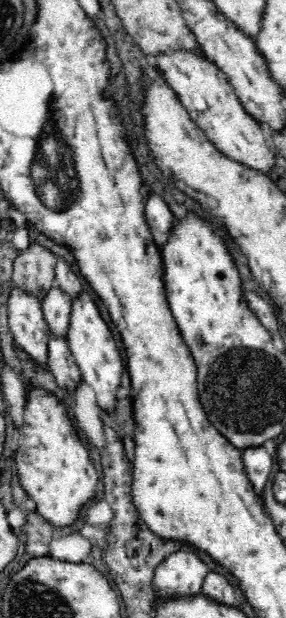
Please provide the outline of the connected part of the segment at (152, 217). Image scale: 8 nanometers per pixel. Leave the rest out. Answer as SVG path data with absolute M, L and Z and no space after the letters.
M145 193L145 218L147 219L155 244L162 248L166 245L168 237L172 235L172 223L175 215L169 208L168 203L158 195Z

